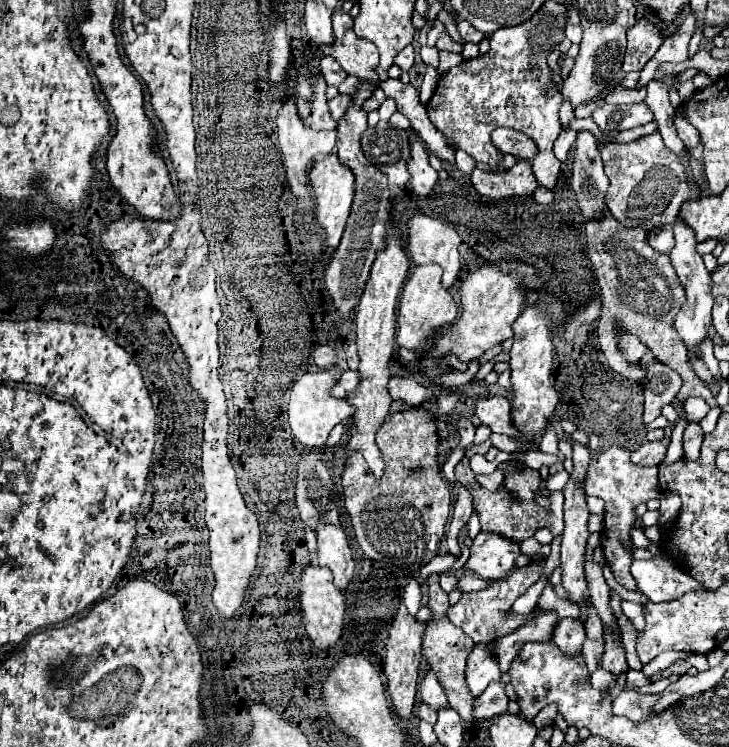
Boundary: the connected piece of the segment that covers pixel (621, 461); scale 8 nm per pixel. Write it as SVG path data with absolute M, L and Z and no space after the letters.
M608 448L604 452L594 452L586 476L586 494L598 496L606 502L604 510L604 530L602 530L602 550L604 558L612 568L614 578L628 590L636 590L634 578L630 576L630 564L632 554L622 546L622 540L630 546L630 530L636 522L634 506L646 503L651 499L660 498L661 492L658 486L658 468L642 468L630 462L630 450L626 448Z

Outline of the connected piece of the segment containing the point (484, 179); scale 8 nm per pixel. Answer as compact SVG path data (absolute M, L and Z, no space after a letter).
M520 160L514 168L502 172L500 176L492 176L474 168L470 174L470 184L478 194L488 196L494 202L512 198L530 198L536 190L536 180L528 160Z

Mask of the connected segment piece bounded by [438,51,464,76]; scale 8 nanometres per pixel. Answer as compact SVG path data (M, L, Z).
M440 51L439 52L439 66L438 66L438 74L442 76L442 74L446 74L452 66L456 66L456 64L460 64L463 61L462 55L458 56L452 55L448 51Z

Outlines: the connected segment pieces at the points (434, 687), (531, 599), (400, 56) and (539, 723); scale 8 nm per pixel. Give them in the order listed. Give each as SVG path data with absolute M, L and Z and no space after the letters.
M428 672L420 684L420 698L434 710L440 710L444 706L448 706L448 700L446 700L446 694L444 694L444 688L440 686L438 678Z
M542 576L536 584L532 584L532 586L528 588L528 592L522 594L522 596L514 602L514 606L512 606L512 614L522 614L522 616L532 614L534 608L536 608L536 602L538 602L542 590L544 590L544 586L546 586L546 576Z
M408 44L404 50L400 50L394 58L394 64L400 66L400 70L410 70L410 66L414 64L414 48Z
M554 703L550 704L546 706L545 708L543 708L538 713L536 718L534 718L533 720L533 724L539 731L540 729L546 726L553 725L557 714L558 714L558 709L557 709L556 704Z

